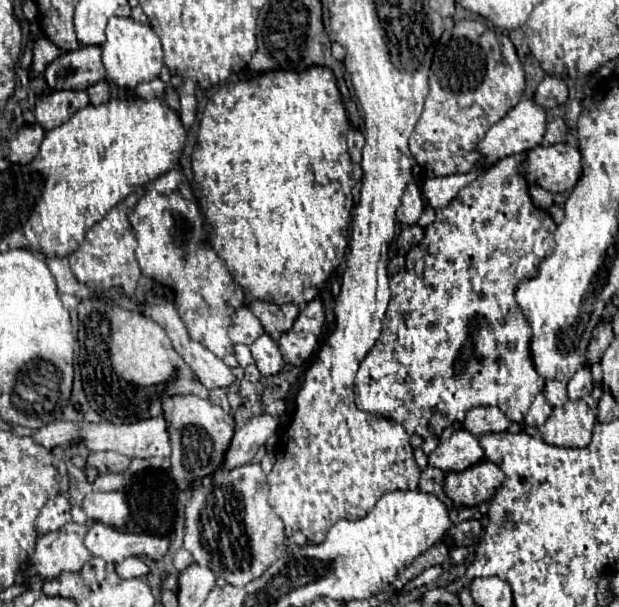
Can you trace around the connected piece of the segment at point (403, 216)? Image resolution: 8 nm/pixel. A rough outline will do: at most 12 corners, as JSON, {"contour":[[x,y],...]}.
{"contour":[[416,183],[402,195],[396,217],[402,225],[416,225],[424,199]]}

